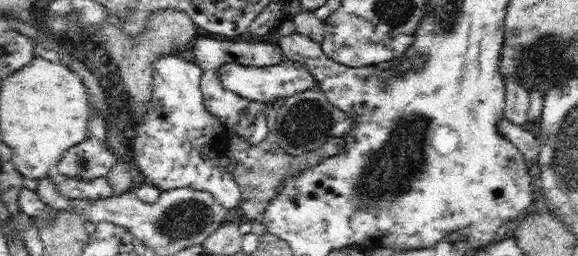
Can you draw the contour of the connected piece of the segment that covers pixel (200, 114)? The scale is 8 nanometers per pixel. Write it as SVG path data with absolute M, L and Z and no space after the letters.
M176 53L156 59L152 75L147 113L137 122L136 136L128 144L134 169L141 171L146 183L161 190L191 187L212 194L227 210L239 207L240 186L227 168L220 166L220 158L225 155L232 135L223 121L204 105L202 68Z

